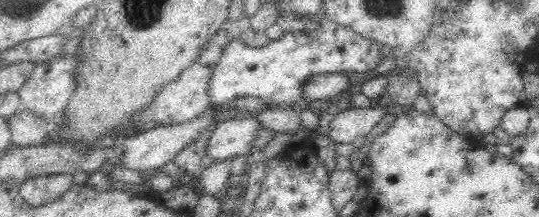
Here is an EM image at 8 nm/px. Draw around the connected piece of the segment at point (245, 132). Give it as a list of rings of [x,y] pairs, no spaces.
[[[236,116],[218,123],[208,135],[205,151],[209,161],[217,163],[234,155],[244,155],[252,147],[260,125],[254,116]]]

